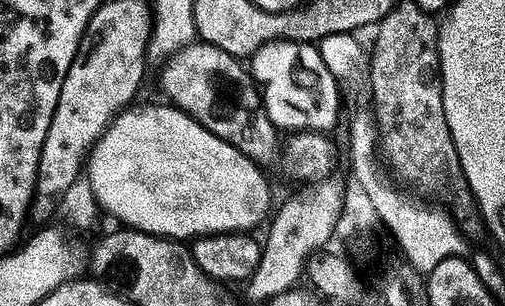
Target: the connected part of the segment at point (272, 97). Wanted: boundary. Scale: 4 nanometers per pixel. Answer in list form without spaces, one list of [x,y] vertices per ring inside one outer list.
[[[277,42],[269,43],[259,49],[258,52],[252,57],[252,78],[260,88],[260,95],[262,91],[262,99],[266,102],[266,111],[264,111],[265,118],[271,120],[277,127],[279,132],[293,133],[299,131],[315,131],[321,133],[330,133],[330,130],[338,123],[338,91],[340,92],[340,84],[336,77],[332,77],[332,73],[328,73],[328,69],[324,65],[324,57],[321,50],[312,43],[294,43],[294,42]]]

